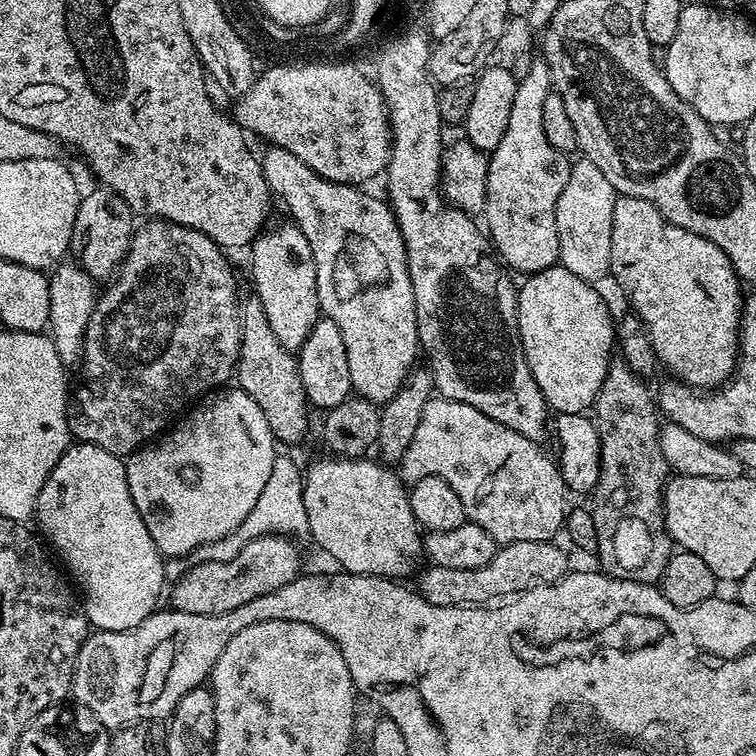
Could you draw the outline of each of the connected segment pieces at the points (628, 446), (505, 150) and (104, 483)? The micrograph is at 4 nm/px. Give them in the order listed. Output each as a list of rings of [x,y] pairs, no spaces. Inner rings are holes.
[[[616,358],[609,363],[594,405],[596,433],[600,439],[600,477],[596,489],[590,494],[590,511],[594,518],[594,530],[598,530],[595,555],[600,556],[599,571],[619,580],[655,585],[674,551],[664,525],[664,485],[669,479],[670,469],[660,449],[662,420],[658,415],[658,404],[644,384],[647,383],[630,370],[624,359]]]
[[[542,58],[533,59],[526,78],[518,81],[514,90],[506,134],[502,134],[502,142],[498,142],[488,161],[488,193],[482,220],[497,257],[513,273],[531,274],[554,268],[560,258],[556,207],[558,194],[566,190],[572,164],[565,153],[550,146],[542,131],[542,106],[546,94],[551,92],[550,66]]]
[[[73,443],[62,458],[58,458],[54,470],[50,470],[50,478],[46,478],[38,494],[34,517],[35,523],[40,523],[42,536],[44,531],[43,539],[56,547],[57,554],[64,559],[63,567],[72,571],[71,579],[82,597],[89,625],[102,632],[121,632],[138,626],[157,611],[156,599],[164,588],[166,560],[160,555],[158,546],[154,546],[154,538],[150,538],[150,530],[146,530],[146,522],[142,522],[142,514],[138,514],[134,498],[130,498],[124,465],[121,457],[98,446]]]

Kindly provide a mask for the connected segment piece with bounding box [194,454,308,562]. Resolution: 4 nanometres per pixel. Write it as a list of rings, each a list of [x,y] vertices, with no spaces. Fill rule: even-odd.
[[[284,454],[277,455],[274,462],[274,470],[270,470],[270,482],[266,482],[266,490],[262,490],[262,498],[246,514],[242,526],[238,526],[236,532],[230,533],[222,540],[215,540],[213,544],[203,544],[197,548],[194,556],[197,561],[228,560],[237,556],[240,547],[259,536],[291,536],[303,537],[308,531],[308,519],[306,518],[306,502],[304,501],[304,472],[290,457]]]

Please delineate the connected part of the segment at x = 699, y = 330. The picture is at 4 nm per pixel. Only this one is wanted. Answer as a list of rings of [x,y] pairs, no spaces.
[[[617,195],[614,202],[614,222],[610,234],[610,266],[608,271],[611,279],[616,279],[620,283],[621,290],[632,299],[631,311],[638,318],[642,318],[642,322],[648,327],[650,342],[654,346],[657,361],[663,367],[665,364],[672,371],[669,373],[675,379],[680,380],[683,384],[689,384],[691,388],[697,390],[715,390],[721,384],[728,383],[732,371],[736,369],[736,357],[740,354],[740,309],[742,307],[740,287],[742,287],[742,281],[732,269],[730,258],[726,258],[726,254],[722,254],[722,250],[718,250],[718,246],[714,246],[714,242],[710,242],[698,234],[690,234],[690,230],[682,230],[682,226],[674,226],[669,220],[662,218],[662,214],[655,206],[642,198]]]

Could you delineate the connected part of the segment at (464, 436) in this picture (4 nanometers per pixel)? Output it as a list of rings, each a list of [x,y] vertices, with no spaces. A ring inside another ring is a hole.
[[[431,398],[426,402],[425,409],[422,410],[421,421],[418,423],[418,430],[414,433],[413,441],[410,442],[403,460],[398,464],[398,475],[404,481],[405,485],[408,486],[415,484],[416,481],[427,476],[437,476],[446,482],[450,482],[450,487],[454,489],[454,494],[458,494],[458,498],[462,498],[462,506],[466,510],[468,520],[471,523],[482,526],[482,530],[486,530],[486,534],[490,534],[490,538],[494,538],[497,545],[503,546],[505,544],[513,544],[514,542],[551,541],[553,538],[556,538],[559,532],[561,535],[562,529],[566,524],[566,507],[564,508],[566,489],[562,482],[559,463],[553,457],[551,460],[540,447],[541,445],[537,441],[526,438],[514,430],[510,430],[510,426],[502,426],[502,422],[494,422],[494,418],[486,418],[486,414],[482,414],[482,410],[474,410],[474,406],[466,406],[466,402]]]

